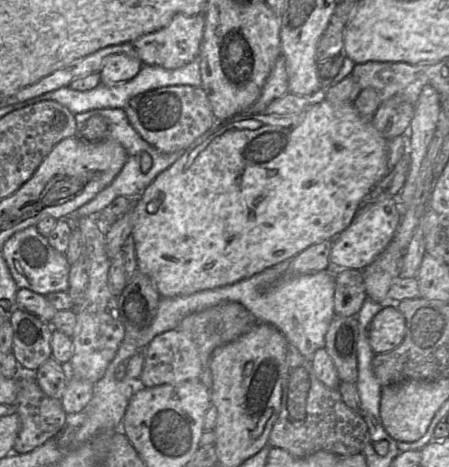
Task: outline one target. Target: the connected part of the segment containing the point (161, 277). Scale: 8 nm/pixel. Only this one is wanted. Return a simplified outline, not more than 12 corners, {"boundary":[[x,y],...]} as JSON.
{"boundary":[[353,103],[218,122],[133,199],[164,298],[333,241],[388,173]]}

